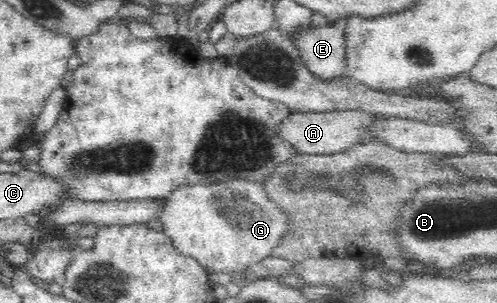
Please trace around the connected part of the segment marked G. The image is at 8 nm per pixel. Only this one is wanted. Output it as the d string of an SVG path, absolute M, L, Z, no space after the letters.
M240 179L180 186L167 197L159 220L180 253L197 259L212 274L240 273L242 278L250 266L273 256L291 226L289 215L270 199L264 184Z

